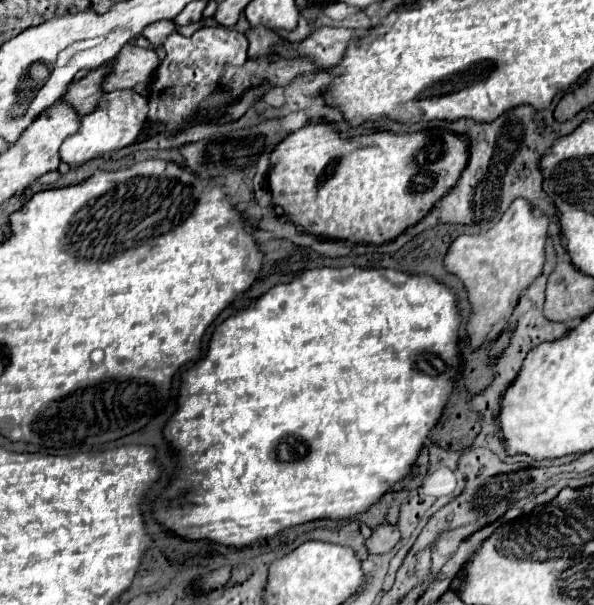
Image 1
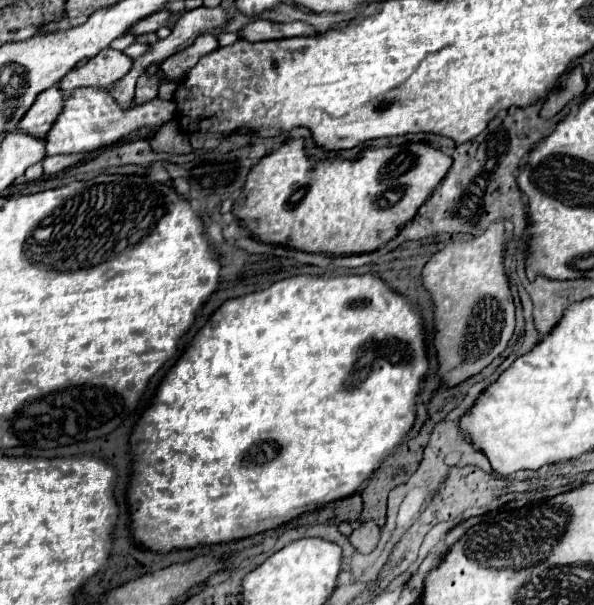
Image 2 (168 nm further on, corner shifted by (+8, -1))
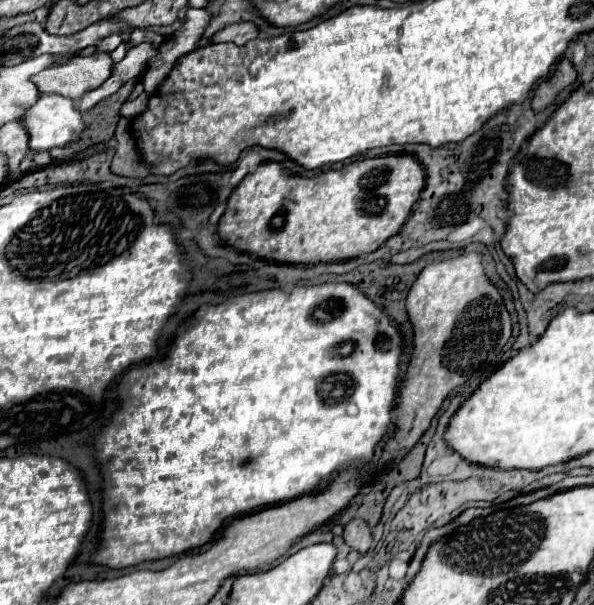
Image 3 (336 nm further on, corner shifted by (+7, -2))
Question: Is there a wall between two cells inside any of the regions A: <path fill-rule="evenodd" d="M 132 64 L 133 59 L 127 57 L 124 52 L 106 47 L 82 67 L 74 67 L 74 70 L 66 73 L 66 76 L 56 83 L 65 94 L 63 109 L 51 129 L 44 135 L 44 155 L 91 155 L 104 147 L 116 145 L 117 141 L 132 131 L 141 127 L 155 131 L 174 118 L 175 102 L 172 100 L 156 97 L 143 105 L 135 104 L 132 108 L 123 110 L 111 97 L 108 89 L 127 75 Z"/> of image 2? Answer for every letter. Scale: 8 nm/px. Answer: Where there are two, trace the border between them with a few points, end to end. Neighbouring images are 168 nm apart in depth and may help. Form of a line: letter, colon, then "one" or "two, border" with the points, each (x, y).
A: two, border (107, 90), (97, 87), (80, 87), (65, 95)

